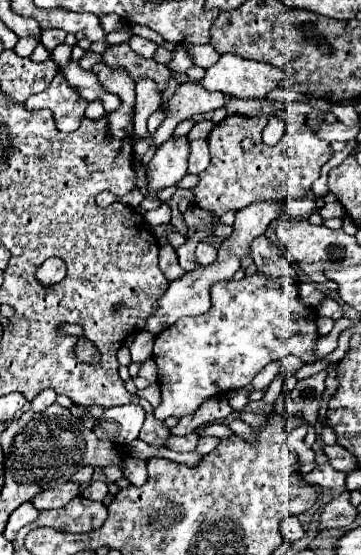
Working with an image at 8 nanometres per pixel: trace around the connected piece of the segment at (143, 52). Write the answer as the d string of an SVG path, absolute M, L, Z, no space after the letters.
M133 35L133 37L129 39L129 47L131 47L137 55L151 59L153 53L155 53L155 49L157 49L157 43L153 43L153 41L149 41L149 39L143 39L143 37L139 37L139 35Z

